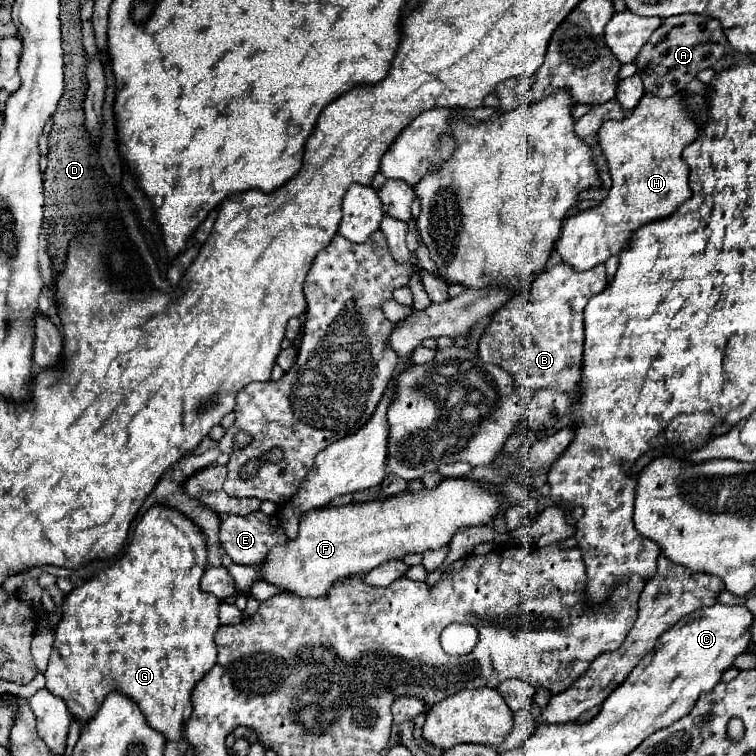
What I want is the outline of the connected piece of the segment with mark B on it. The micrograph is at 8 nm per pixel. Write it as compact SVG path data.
M565 263L545 269L537 275L529 297L515 295L505 303L505 307L495 311L479 339L479 357L485 363L509 371L521 387L533 391L553 387L555 391L565 391L577 399L585 345L583 309L587 299L601 293L603 287L607 287L605 265L597 265L583 273L565 267Z

